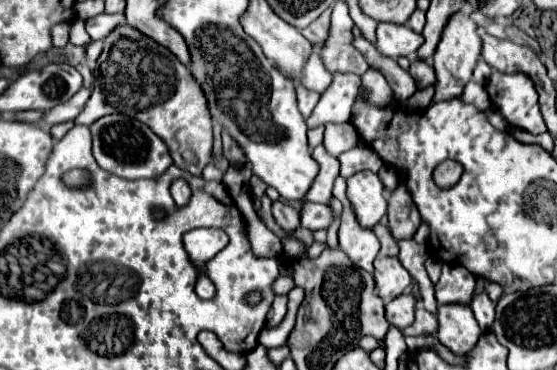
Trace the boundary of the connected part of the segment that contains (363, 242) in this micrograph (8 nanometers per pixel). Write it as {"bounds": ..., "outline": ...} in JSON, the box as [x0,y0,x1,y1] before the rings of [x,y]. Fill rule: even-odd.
{"bounds":[332,175,380,271],"outline":[[[342,175],[336,177],[332,195],[336,199],[340,199],[340,203],[344,205],[342,215],[340,215],[340,229],[338,229],[340,249],[344,249],[344,253],[348,253],[348,257],[352,259],[354,265],[360,265],[362,269],[372,271],[372,261],[380,251],[380,243],[378,243],[376,235],[372,233],[372,229],[364,229],[358,225],[352,203],[346,197],[346,179]]]}

